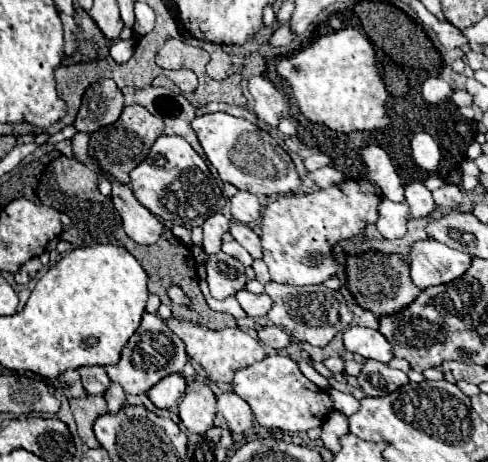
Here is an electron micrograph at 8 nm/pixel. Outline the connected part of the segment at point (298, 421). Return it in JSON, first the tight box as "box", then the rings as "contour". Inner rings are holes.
{"box":[233,354,333,432],"contour":[[[273,354],[251,364],[249,368],[237,370],[233,390],[251,406],[255,420],[265,428],[307,432],[315,426],[321,426],[325,416],[333,410],[329,394],[309,382],[287,354]]]}

